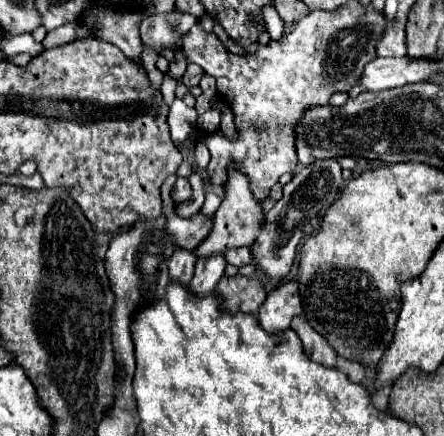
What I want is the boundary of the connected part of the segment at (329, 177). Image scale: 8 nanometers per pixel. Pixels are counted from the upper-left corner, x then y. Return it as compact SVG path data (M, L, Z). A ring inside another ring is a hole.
M333 159L317 161L313 165L303 167L293 175L293 179L287 185L283 185L283 197L275 203L275 207L269 213L265 213L263 227L251 245L255 265L263 269L263 273L269 279L281 283L289 275L297 245L303 237L303 227L337 199L341 185L343 185L341 167Z

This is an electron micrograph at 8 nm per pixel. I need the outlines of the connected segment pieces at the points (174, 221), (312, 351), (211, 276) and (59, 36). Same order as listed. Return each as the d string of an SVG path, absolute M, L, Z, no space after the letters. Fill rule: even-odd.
M169 175L161 186L161 197L163 201L163 215L165 215L165 231L167 235L173 239L173 245L177 249L187 249L187 251L195 251L197 245L207 237L209 229L211 229L211 221L205 219L201 213L189 217L189 219L181 219L173 213L171 191L177 175Z
M297 317L291 321L291 329L297 333L297 337L303 343L305 353L309 355L309 359L325 365L325 367L335 367L335 357L337 353L333 351L333 347L329 347L327 339L323 339L309 323L305 317Z
M213 255L209 259L197 259L195 275L187 285L189 293L193 293L195 297L211 295L219 283L219 279L223 277L225 265L227 265L227 261L223 255Z
M67 23L59 29L47 31L45 39L43 39L43 47L57 47L57 45L65 45L69 41L73 41L75 37L75 23Z

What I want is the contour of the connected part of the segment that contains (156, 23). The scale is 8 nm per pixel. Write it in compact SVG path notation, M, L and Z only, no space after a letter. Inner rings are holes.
M171 9L169 13L149 13L139 25L139 35L143 45L157 49L161 55L165 47L175 51L179 39L195 25L195 21L197 17L179 9Z

